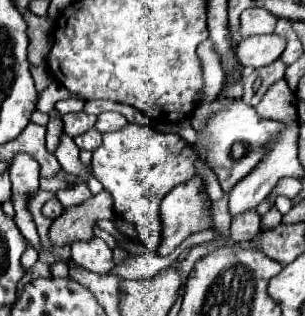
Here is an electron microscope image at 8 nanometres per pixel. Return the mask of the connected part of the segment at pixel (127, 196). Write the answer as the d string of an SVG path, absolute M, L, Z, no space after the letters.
M128 123L126 127L104 135L104 143L94 151L92 167L96 179L112 193L116 215L134 223L138 241L144 243L150 253L158 253L162 241L160 203L170 189L196 173L192 147L178 135Z

